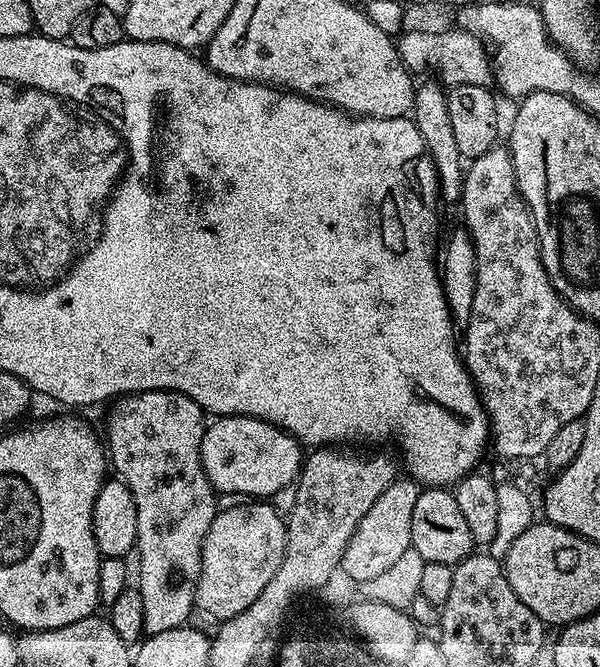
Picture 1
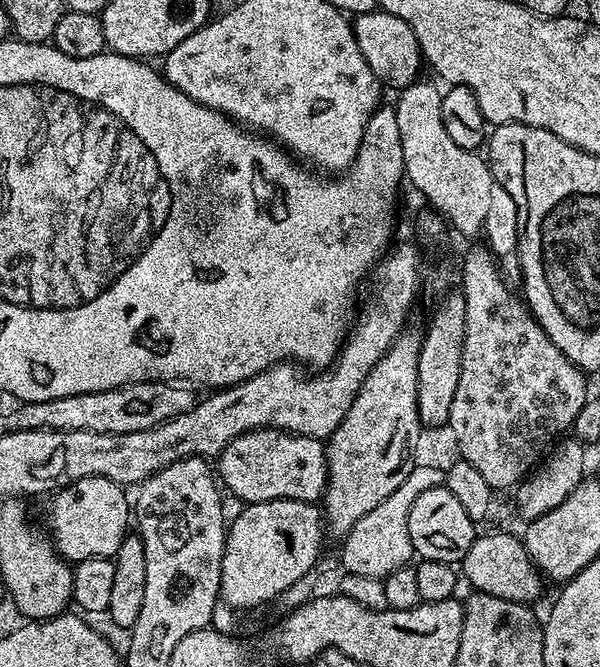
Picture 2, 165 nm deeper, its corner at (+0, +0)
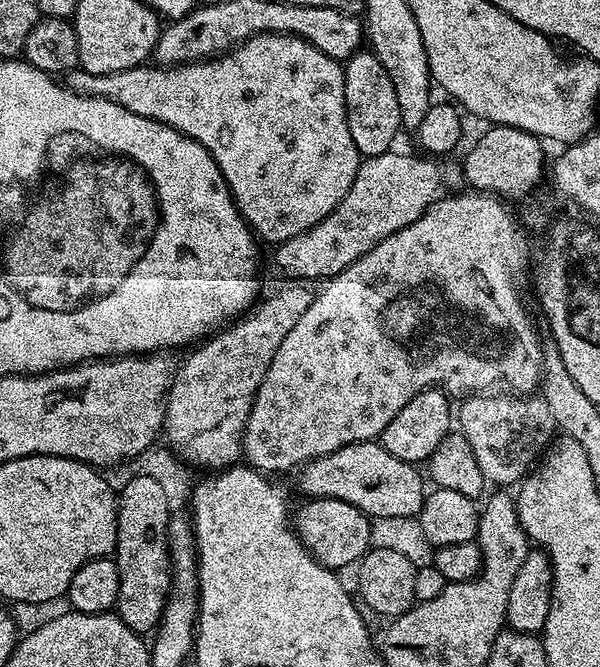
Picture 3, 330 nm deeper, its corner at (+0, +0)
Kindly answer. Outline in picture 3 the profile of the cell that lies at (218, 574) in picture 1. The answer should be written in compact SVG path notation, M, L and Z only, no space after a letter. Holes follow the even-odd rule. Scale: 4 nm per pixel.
M312 498L294 512L294 531L306 550L322 566L333 570L351 569L368 553L371 544L372 521L358 506L341 500Z

